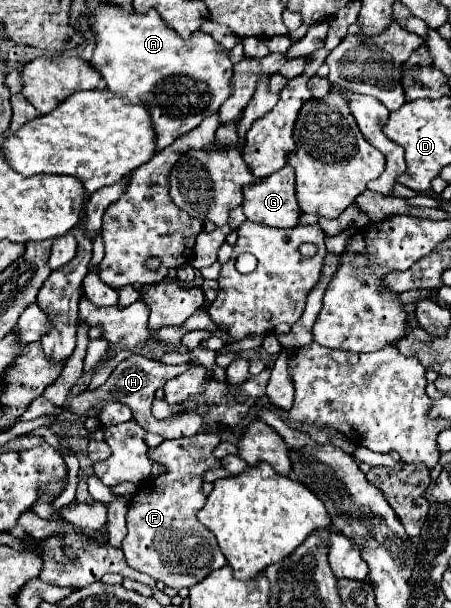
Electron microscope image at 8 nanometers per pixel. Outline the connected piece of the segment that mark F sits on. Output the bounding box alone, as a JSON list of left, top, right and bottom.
[121,432,227,590]

